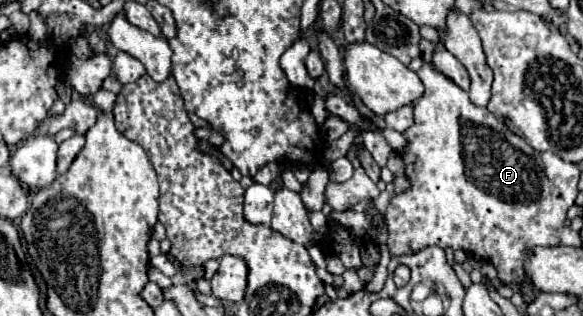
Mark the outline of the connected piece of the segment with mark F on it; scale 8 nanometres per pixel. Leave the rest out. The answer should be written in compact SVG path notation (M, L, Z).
M429 63L417 71L425 91L413 101L415 123L403 131L407 145L401 151L409 189L397 193L385 211L387 219L387 247L391 257L417 253L425 247L463 249L481 261L491 263L503 285L531 283L525 271L525 259L535 247L559 245L559 231L565 227L567 209L563 209L563 159L555 153L535 151L525 139L511 133L485 107L471 103L469 95L459 89L445 75L433 71Z

